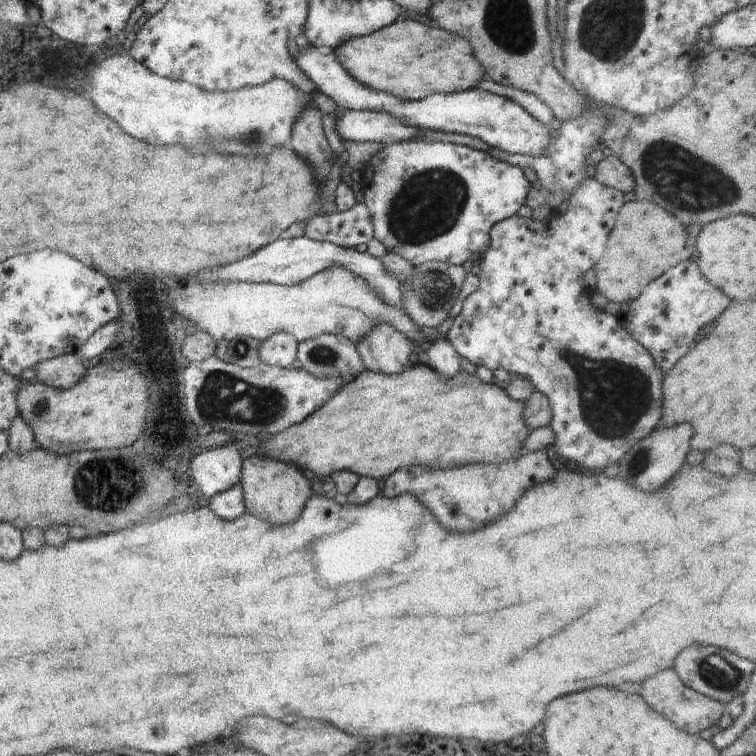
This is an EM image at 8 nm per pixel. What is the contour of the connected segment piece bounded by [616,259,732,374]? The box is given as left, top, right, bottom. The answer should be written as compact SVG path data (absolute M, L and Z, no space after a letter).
M692 259L692 262L682 262L669 268L658 280L650 282L638 298L621 303L621 311L616 317L621 327L650 352L654 364L668 374L676 362L688 354L700 328L717 320L731 300L706 280L696 260Z

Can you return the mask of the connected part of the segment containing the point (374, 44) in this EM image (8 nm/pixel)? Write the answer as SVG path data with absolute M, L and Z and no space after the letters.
M410 18L372 34L350 38L332 52L340 54L343 68L362 86L398 96L403 101L419 101L429 94L478 89L477 85L487 78L486 70L472 54L472 46L466 38Z

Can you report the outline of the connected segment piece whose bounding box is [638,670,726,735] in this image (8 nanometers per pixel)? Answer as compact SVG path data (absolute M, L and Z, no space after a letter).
M662 670L654 678L646 678L646 682L638 686L638 694L642 694L642 700L646 702L646 706L650 706L650 710L654 710L656 714L662 714L662 718L666 718L668 722L674 722L678 730L684 730L688 734L702 734L705 728L718 724L726 711L725 703L708 698L706 694L692 690L690 686L684 686L680 678L674 674L674 670Z

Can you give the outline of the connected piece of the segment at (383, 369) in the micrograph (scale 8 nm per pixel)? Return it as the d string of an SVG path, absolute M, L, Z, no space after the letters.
M382 322L355 345L364 369L382 374L398 374L410 366L410 354L416 344L394 326Z

